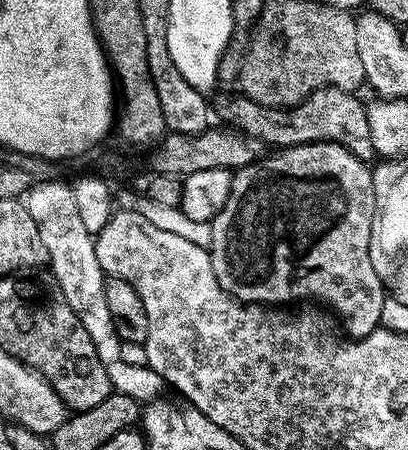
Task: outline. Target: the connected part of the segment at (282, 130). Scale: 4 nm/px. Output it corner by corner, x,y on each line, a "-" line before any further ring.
320,87
299,105
288,109
259,105
240,93
233,94
230,99
221,103
221,115
225,118
222,120
228,126
255,137
263,145
280,149
303,143
338,143
361,159
369,161
374,158
371,125
367,125
367,106
364,102
360,103
356,99
358,96
352,91
344,91
338,87

